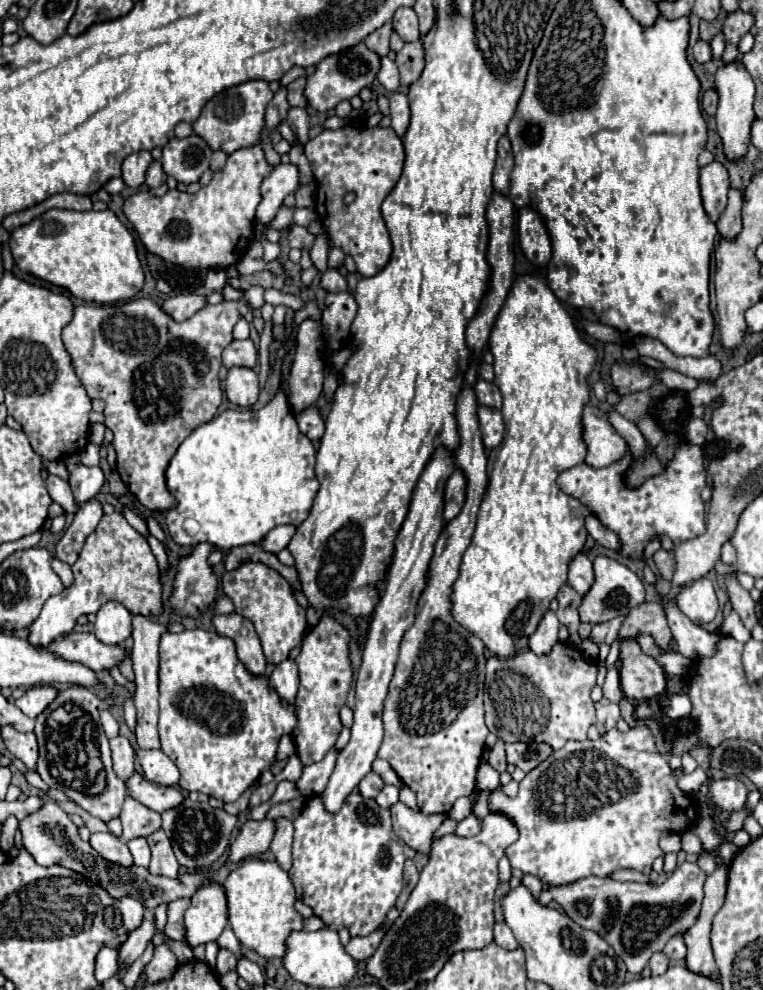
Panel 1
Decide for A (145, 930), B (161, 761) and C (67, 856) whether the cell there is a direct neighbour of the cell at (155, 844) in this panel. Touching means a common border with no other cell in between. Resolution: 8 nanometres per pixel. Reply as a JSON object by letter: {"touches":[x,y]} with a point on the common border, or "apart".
{"A":"apart","B":"apart","C":{"touches":[161,874]}}

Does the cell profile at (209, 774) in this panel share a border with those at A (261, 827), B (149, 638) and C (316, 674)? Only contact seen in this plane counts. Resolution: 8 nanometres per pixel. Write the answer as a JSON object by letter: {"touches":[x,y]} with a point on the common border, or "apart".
{"A":"apart","B":{"touches":[159,688]},"C":{"touches":[295,717]}}

